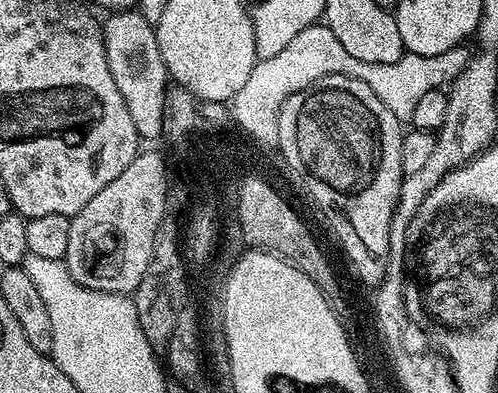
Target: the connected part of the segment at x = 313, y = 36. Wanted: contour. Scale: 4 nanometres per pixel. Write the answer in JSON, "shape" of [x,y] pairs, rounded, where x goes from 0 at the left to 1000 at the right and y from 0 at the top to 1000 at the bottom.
{"shape":[[[633,59],[602,79],[562,135],[538,137],[510,163],[498,204],[480,214],[466,242],[466,303],[488,346],[500,349],[512,366],[556,366],[558,280],[586,237],[614,226],[637,201],[687,188],[735,209],[741,226],[771,257],[771,277],[779,277],[801,308],[823,308],[829,277],[843,247],[861,229],[886,224],[910,211],[912,198],[936,170],[940,130],[934,117],[892,125],[892,135],[873,140],[825,140],[803,145],[803,155],[787,155],[787,165],[747,165],[739,155],[723,155],[683,112],[683,102],[653,59]]]}

